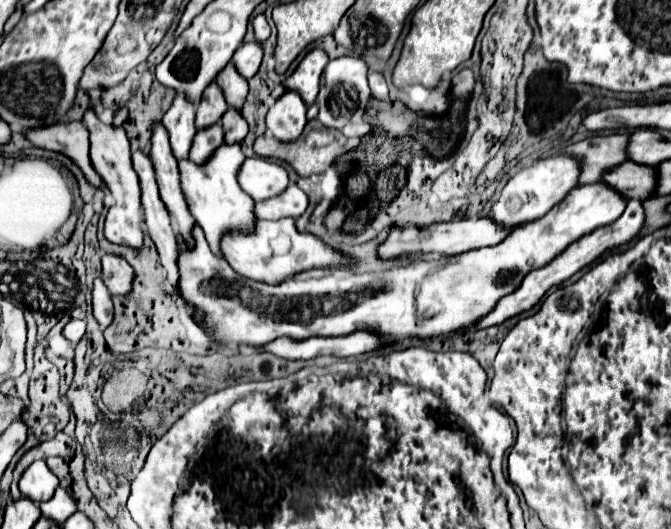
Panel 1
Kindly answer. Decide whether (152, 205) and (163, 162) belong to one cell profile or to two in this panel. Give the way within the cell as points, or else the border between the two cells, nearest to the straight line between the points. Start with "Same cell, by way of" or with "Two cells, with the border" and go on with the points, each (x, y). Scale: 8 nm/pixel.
Two cells, with the border (147, 153), (153, 166), (160, 196), (168, 209), (169, 215), (171, 215), (171, 219), (173, 219), (173, 225), (177, 230), (178, 236)

